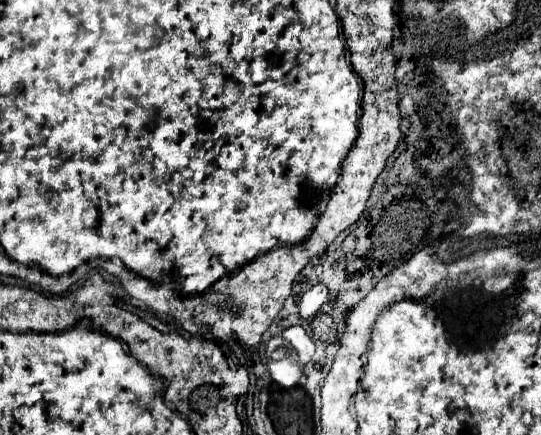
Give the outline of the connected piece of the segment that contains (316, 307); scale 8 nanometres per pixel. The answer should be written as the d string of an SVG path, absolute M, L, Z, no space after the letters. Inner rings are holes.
M316 284L314 288L310 288L304 296L302 296L302 300L300 300L300 318L304 318L304 320L310 320L310 318L314 318L318 312L320 312L320 308L322 308L322 304L328 300L328 290L326 290L326 286L322 286L322 284Z

